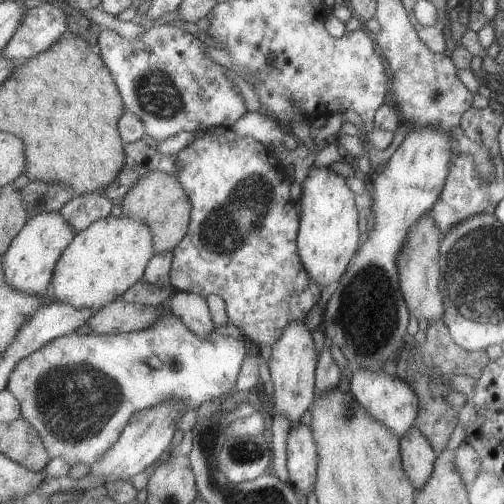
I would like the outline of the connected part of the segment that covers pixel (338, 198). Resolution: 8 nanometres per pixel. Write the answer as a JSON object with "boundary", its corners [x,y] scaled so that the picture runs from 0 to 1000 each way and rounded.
{"boundary":[[[621,327],[599,361],[595,405],[597,429],[589,464],[593,510],[619,558],[637,571],[647,563],[663,567],[687,540],[714,488],[712,421],[704,385],[677,345],[667,345],[653,329]]]}

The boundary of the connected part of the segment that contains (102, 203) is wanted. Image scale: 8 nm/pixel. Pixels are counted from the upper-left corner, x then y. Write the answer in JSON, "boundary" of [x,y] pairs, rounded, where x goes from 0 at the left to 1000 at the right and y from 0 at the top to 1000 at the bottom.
{"boundary":[[[187,379],[183,383],[153,385],[121,423],[153,452],[155,460],[171,456],[185,440],[218,427],[222,397],[210,387]]]}

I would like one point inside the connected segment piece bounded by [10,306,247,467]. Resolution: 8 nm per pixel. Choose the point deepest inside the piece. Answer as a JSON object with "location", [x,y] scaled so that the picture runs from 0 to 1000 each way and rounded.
{"location":[159,774]}

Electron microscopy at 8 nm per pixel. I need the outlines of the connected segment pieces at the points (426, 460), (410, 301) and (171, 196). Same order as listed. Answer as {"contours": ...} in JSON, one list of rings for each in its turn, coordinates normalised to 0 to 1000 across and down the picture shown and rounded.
{"contours":[[[[825,845],[792,869],[798,921],[823,972],[833,972],[859,940],[867,907],[853,875]]],[[[841,423],[823,446],[815,448],[804,468],[804,484],[788,508],[792,565],[802,585],[812,621],[833,635],[845,631],[849,639],[877,633],[881,623],[879,583],[871,569],[873,560],[873,482],[879,460],[863,444],[859,433]]],[[[315,337],[286,343],[248,381],[242,397],[242,425],[286,438],[298,450],[308,504],[345,496],[373,460],[381,407],[357,359],[337,343]]]]}

